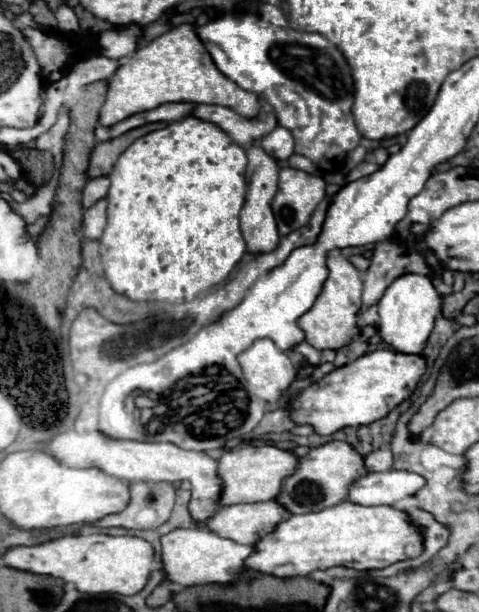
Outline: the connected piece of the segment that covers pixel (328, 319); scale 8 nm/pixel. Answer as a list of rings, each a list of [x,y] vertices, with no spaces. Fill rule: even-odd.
[[[332,252],[328,256],[328,278],[324,288],[316,300],[316,304],[300,318],[300,328],[306,332],[306,340],[318,350],[338,350],[350,344],[356,336],[360,336],[358,314],[362,308],[360,294],[362,294],[362,274],[354,268],[354,264],[344,258],[340,252]]]

